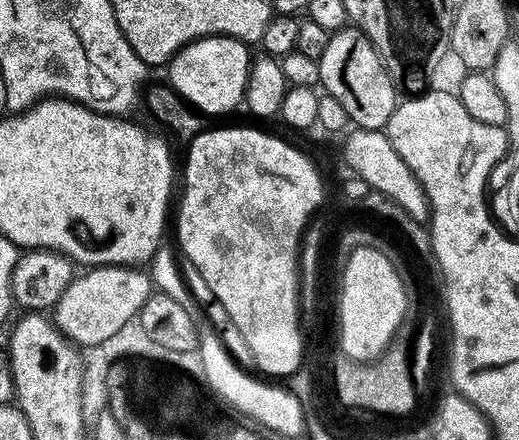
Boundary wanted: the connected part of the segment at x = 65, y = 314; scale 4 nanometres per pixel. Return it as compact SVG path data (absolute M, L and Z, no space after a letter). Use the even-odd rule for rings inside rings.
M106 264L92 266L73 279L66 294L56 304L54 323L69 340L80 346L94 345L113 337L131 320L137 319L143 304L154 292L151 275L136 266Z

